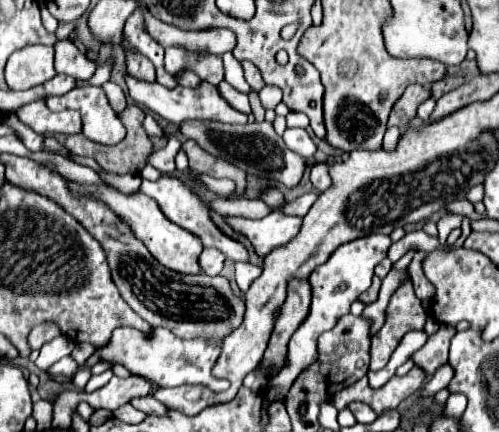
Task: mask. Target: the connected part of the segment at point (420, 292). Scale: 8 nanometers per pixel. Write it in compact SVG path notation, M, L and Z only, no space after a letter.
M416 251L410 266L408 266L415 294L422 301L431 299L435 294L435 287L425 277L422 269L422 261L426 256L426 252Z

